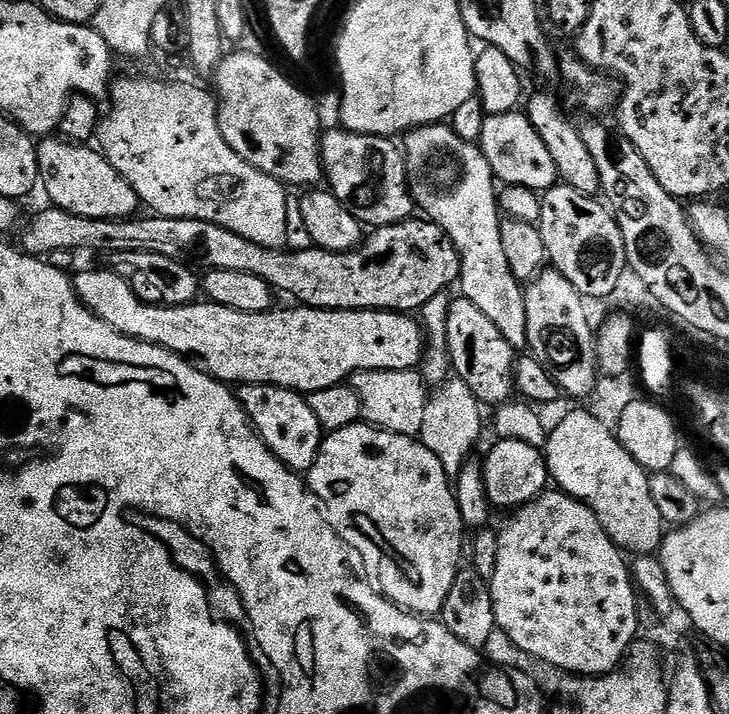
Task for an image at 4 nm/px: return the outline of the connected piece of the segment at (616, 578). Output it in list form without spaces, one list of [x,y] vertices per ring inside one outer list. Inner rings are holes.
[[[545,490],[539,496],[535,496],[529,504],[523,504],[521,508],[515,509],[512,516],[496,532],[496,541],[498,542],[498,562],[494,565],[494,574],[490,581],[490,587],[493,598],[494,618],[496,627],[501,632],[505,632],[514,646],[522,650],[527,656],[541,664],[549,664],[560,669],[561,673],[580,672],[581,677],[591,678],[594,676],[606,676],[610,672],[616,671],[620,667],[625,656],[628,655],[637,639],[636,631],[640,628],[640,616],[636,613],[636,596],[638,598],[638,589],[633,583],[633,577],[630,571],[629,561],[625,553],[616,547],[616,543],[606,534],[602,522],[598,522],[596,512],[590,510],[588,504],[576,500],[568,493],[561,490]]]

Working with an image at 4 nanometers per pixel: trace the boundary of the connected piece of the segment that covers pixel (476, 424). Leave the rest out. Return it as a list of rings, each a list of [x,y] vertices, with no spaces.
[[[451,377],[439,385],[429,397],[424,410],[424,419],[418,438],[443,464],[450,478],[460,475],[461,466],[471,457],[471,448],[475,446],[482,432],[482,406],[460,377]]]

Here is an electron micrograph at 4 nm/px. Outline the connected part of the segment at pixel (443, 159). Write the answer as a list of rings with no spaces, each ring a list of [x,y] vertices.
[[[445,122],[413,128],[403,137],[402,151],[415,207],[449,236],[460,255],[458,288],[464,291],[463,299],[474,302],[498,326],[498,334],[513,350],[527,349],[524,288],[514,278],[502,250],[498,181],[479,143],[462,139],[451,123]]]

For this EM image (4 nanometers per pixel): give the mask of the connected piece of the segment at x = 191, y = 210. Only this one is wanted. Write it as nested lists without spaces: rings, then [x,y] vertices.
[[[132,76],[129,80],[113,79],[110,85],[110,97],[112,96],[112,109],[107,109],[106,115],[101,119],[98,129],[99,151],[108,159],[110,166],[130,182],[134,194],[142,201],[143,207],[149,213],[157,216],[164,216],[167,220],[170,218],[194,218],[195,220],[205,220],[214,222],[226,230],[234,230],[234,234],[242,234],[242,238],[250,238],[250,242],[258,242],[258,246],[263,248],[283,249],[288,240],[288,192],[289,189],[280,181],[268,176],[262,170],[250,166],[242,157],[232,149],[222,138],[220,123],[216,117],[218,101],[211,91],[204,88],[195,88],[192,84],[167,84],[164,80],[143,80],[140,76]]]

